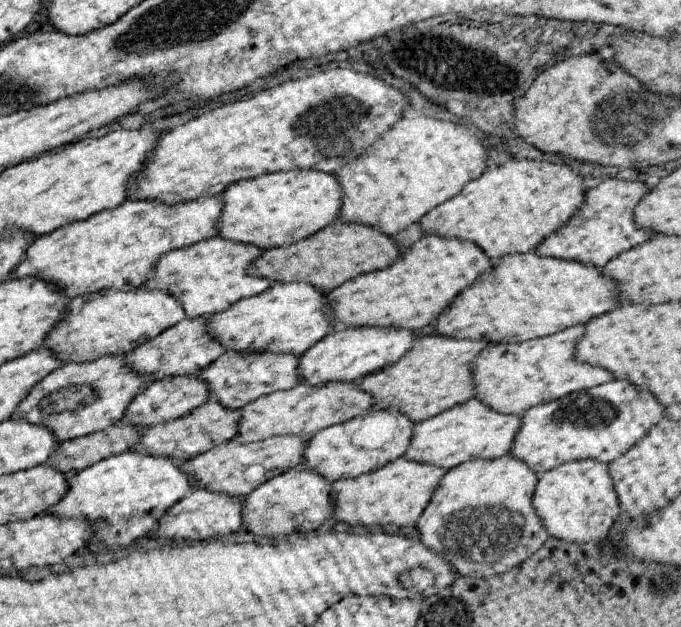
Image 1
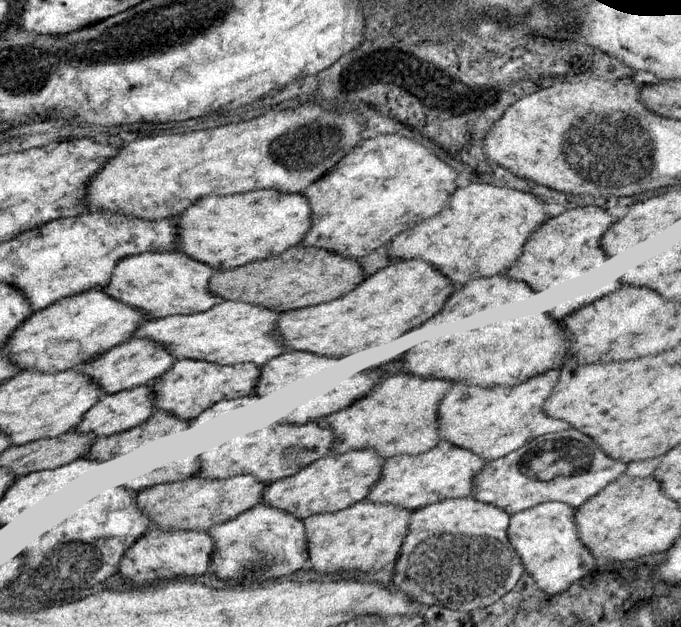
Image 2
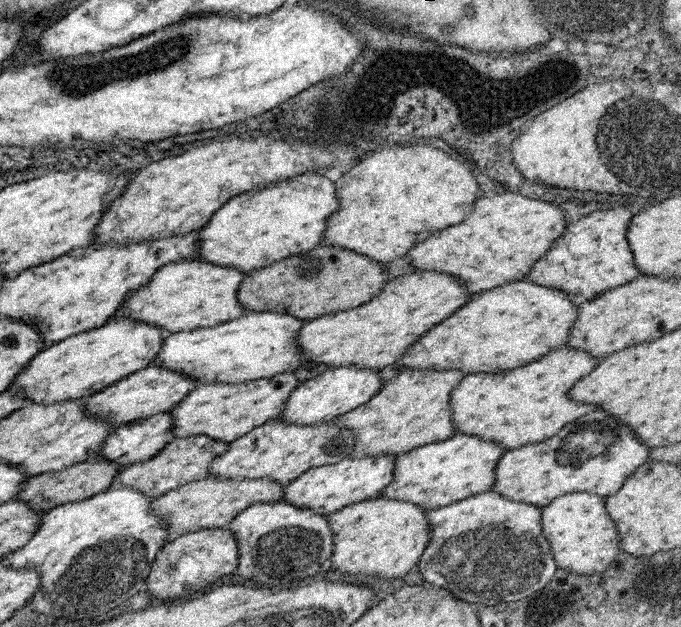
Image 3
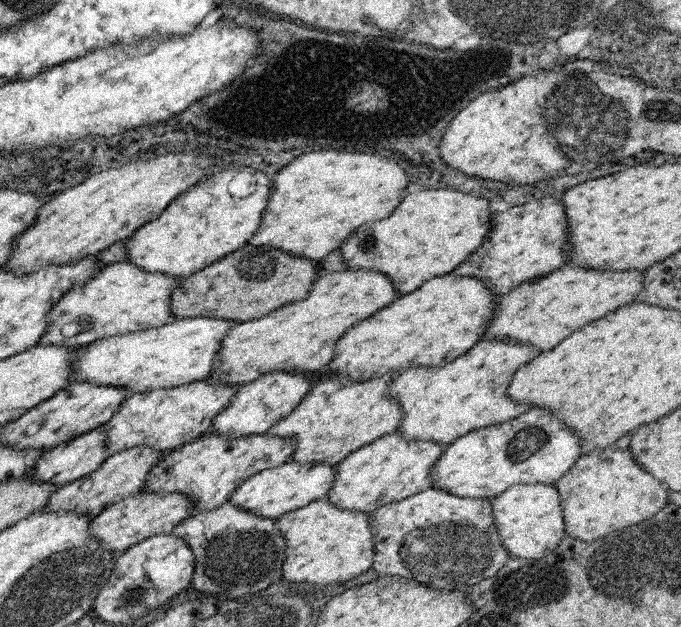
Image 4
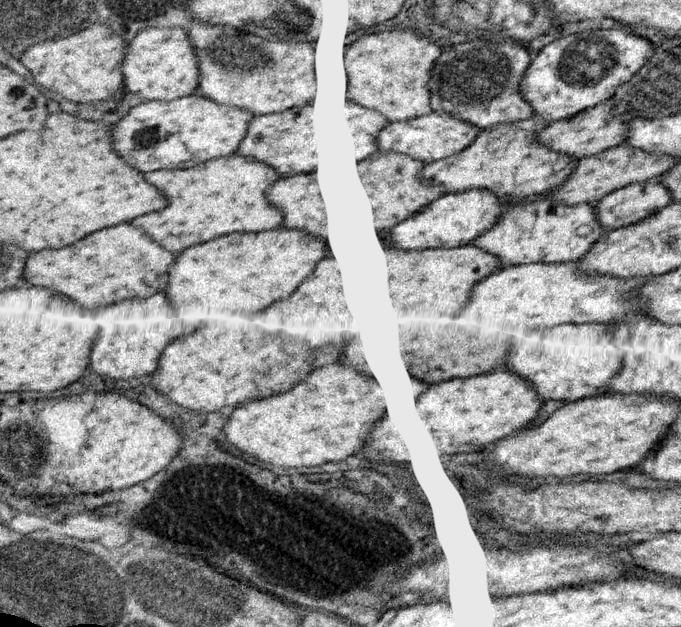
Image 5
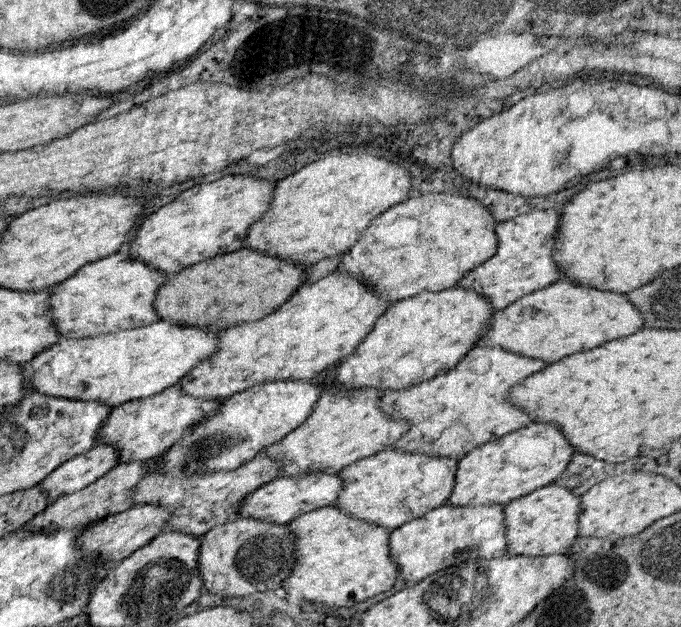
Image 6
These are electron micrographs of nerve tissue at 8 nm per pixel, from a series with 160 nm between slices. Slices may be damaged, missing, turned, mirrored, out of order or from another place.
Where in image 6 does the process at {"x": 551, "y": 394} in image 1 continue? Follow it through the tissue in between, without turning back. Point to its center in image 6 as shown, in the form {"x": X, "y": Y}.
{"x": 470, "y": 406}

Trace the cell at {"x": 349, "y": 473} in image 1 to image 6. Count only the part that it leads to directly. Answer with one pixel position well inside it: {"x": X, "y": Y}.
{"x": 277, "y": 502}

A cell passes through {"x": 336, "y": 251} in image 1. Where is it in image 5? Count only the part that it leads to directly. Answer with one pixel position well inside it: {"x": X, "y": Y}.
{"x": 439, "y": 347}

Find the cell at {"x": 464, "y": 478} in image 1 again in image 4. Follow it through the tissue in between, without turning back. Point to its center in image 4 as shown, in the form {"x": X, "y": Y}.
{"x": 447, "y": 542}

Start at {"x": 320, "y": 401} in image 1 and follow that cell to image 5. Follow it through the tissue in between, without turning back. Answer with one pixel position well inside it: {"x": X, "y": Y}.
{"x": 509, "y": 160}

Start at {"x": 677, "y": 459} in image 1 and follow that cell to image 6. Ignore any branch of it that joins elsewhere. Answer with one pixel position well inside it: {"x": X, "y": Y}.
{"x": 623, "y": 505}

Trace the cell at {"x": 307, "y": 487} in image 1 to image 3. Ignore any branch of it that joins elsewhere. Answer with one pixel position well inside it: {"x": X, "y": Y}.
{"x": 277, "y": 544}

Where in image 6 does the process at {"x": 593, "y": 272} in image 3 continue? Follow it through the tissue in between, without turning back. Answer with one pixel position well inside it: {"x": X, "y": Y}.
{"x": 523, "y": 262}

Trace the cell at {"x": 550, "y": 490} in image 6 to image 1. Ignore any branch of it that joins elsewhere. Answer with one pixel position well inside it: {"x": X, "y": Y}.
{"x": 576, "y": 502}

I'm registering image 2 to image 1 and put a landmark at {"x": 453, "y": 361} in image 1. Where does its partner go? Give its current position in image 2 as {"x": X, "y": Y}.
{"x": 443, "y": 400}

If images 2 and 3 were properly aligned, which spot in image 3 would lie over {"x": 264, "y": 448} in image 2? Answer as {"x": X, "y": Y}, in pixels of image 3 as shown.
{"x": 304, "y": 439}

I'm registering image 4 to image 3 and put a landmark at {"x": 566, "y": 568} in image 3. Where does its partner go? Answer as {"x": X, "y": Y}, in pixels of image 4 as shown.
{"x": 530, "y": 553}

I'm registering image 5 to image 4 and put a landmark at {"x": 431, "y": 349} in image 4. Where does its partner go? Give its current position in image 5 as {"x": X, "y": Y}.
{"x": 211, "y": 252}

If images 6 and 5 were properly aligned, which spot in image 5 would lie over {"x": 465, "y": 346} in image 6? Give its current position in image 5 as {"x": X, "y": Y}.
{"x": 221, "y": 254}

